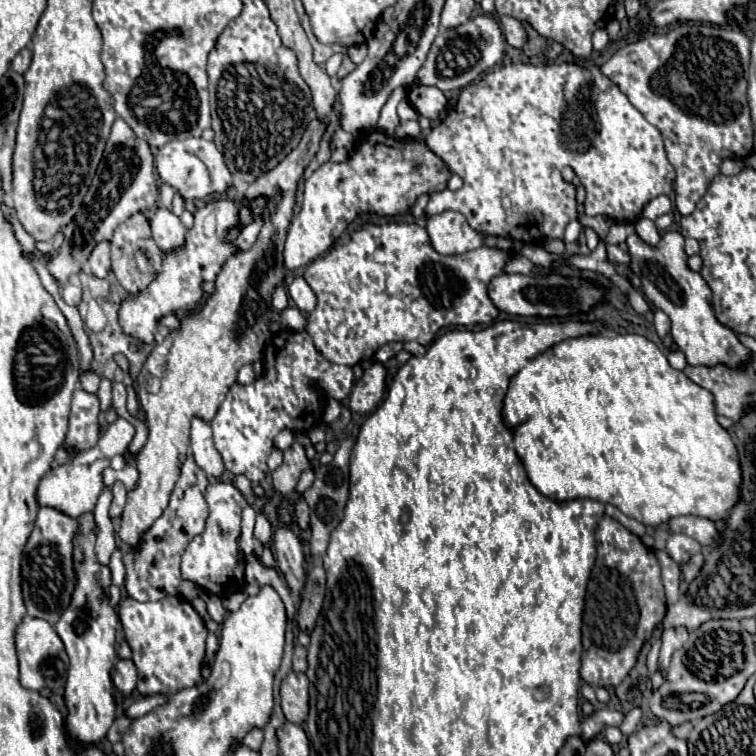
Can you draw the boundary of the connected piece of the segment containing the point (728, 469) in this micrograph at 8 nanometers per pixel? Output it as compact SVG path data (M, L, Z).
M593 334L593 336L581 336L581 338L569 338L553 348L545 350L543 354L529 360L521 372L517 372L511 378L505 406L503 406L503 418L507 426L515 428L515 450L527 470L527 476L531 484L547 498L553 500L575 500L575 498L591 498L599 500L603 504L617 506L623 514L635 518L637 522L643 522L645 526L661 526L669 522L675 516L701 516L709 518L713 522L727 520L727 514L731 514L731 506L739 502L739 482L741 482L741 470L739 470L739 452L735 450L735 442L729 436L729 432L717 422L715 414L715 402L713 394L699 384L691 382L681 370L671 368L665 354L645 336L638 334Z

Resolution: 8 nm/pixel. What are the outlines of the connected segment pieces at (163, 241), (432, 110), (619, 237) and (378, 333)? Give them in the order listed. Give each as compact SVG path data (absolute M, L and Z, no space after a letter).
M157 208L157 212L151 216L151 230L153 230L153 240L157 242L163 254L167 254L167 250L179 250L179 246L183 246L185 228L173 212Z
M419 82L411 84L411 90L407 90L407 100L421 116L429 120L437 120L439 112L447 106L447 98L441 90L435 90L435 86L419 86Z
M613 222L605 240L607 240L607 244L621 244L633 232L635 232L635 224L627 226L627 222Z
M367 224L361 230L353 232L351 242L331 248L327 254L319 256L305 268L303 278L317 296L315 312L307 316L307 332L313 338L313 344L319 354L323 354L323 358L347 366L371 360L373 352L393 340L415 340L427 348L443 328L495 322L499 310L487 296L487 284L493 276L503 274L507 258L507 252L485 246L457 256L441 256L433 250L427 230L419 224Z

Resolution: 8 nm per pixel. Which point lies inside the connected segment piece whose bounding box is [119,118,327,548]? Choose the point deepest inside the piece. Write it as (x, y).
(196, 365)

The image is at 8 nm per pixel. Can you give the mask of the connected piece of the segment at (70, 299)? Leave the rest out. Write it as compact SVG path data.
M65 284L63 288L61 288L61 298L69 304L69 306L77 306L79 302L81 302L81 286L77 286L77 284Z

